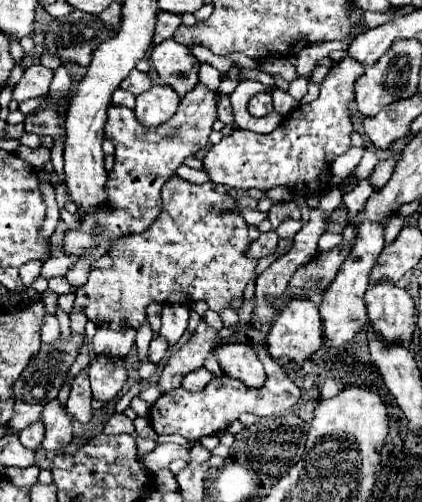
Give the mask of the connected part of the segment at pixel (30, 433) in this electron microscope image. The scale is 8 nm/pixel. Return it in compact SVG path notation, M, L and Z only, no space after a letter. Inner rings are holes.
M35 422L31 426L27 426L23 432L19 432L19 440L25 448L31 448L35 450L41 442L43 442L43 434L45 434L45 428L43 428L43 422Z

